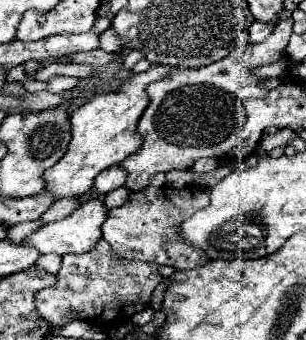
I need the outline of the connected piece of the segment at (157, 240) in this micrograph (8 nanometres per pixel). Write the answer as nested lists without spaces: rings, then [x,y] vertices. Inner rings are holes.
[[[167,184],[147,186],[141,192],[133,192],[123,206],[107,212],[107,220],[101,226],[103,238],[113,246],[113,250],[127,256],[129,260],[137,258],[145,262],[157,262],[159,266],[169,264],[179,270],[201,266],[207,262],[207,256],[201,254],[201,250],[193,250],[189,244],[181,242],[181,236],[177,234],[175,228],[193,212],[209,204],[209,190],[210,188],[199,188],[194,185],[177,189]]]

